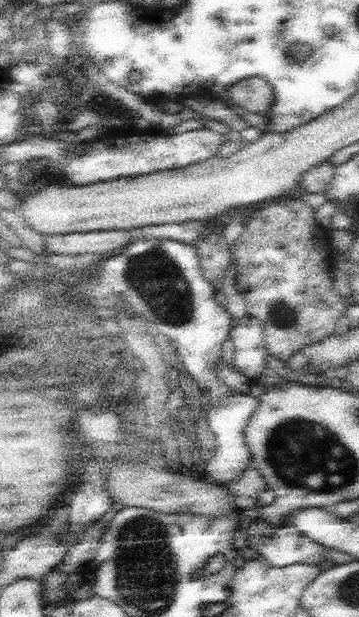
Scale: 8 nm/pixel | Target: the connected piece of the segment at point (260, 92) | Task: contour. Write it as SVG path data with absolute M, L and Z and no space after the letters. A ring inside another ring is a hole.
M253 76L227 88L228 98L244 110L262 116L270 114L275 101L274 87L264 77Z

